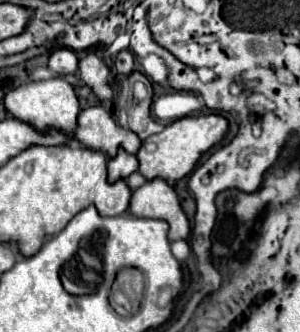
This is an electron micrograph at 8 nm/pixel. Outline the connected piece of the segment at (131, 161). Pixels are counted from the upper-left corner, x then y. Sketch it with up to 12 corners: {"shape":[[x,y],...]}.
{"shape":[[117,153],[107,163],[109,183],[127,179],[137,171],[135,155]]}

